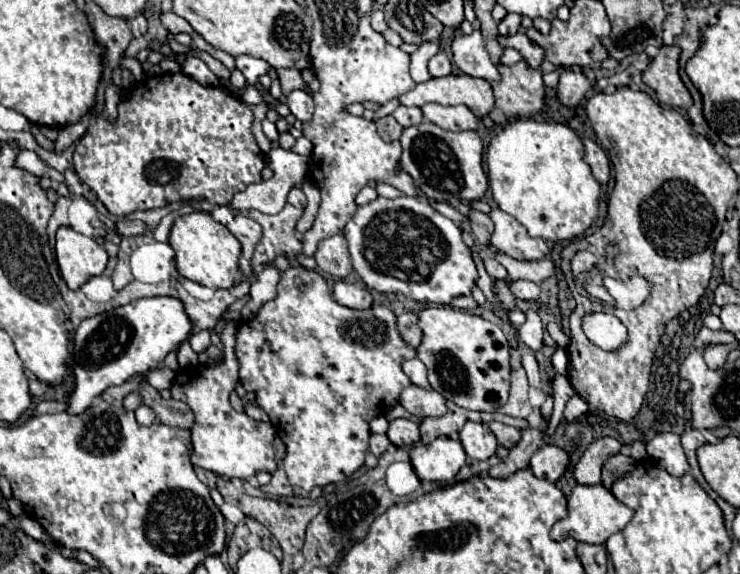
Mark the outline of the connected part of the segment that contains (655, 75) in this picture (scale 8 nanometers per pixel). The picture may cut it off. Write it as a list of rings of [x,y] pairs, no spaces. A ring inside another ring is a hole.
[[[677,44],[661,46],[659,56],[651,58],[649,68],[643,72],[643,82],[651,90],[655,90],[661,104],[667,104],[671,108],[689,108],[693,100],[677,72],[679,54],[681,48]]]

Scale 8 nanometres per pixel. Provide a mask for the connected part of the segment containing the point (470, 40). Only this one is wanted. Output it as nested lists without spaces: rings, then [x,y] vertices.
[[[475,30],[469,36],[457,34],[453,38],[451,52],[453,52],[453,60],[461,72],[465,72],[469,76],[481,76],[491,82],[501,80],[499,66],[489,58],[485,38],[479,30]]]

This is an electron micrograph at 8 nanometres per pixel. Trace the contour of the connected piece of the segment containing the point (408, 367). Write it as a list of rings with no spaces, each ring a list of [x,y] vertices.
[[[411,358],[411,360],[405,360],[403,362],[403,372],[409,376],[409,380],[415,384],[415,386],[421,386],[425,390],[431,390],[429,382],[427,382],[427,370],[425,370],[425,364],[417,358]]]

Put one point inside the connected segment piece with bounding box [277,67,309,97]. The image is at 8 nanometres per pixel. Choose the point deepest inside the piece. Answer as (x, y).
(290, 78)

